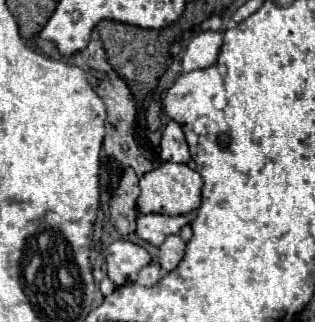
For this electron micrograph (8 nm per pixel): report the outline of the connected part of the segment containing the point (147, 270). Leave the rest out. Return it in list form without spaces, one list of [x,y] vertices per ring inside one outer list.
[[[150,263],[150,265],[146,265],[146,267],[140,271],[136,283],[150,287],[150,285],[156,285],[158,279],[160,279],[160,267],[158,267],[156,263]]]

